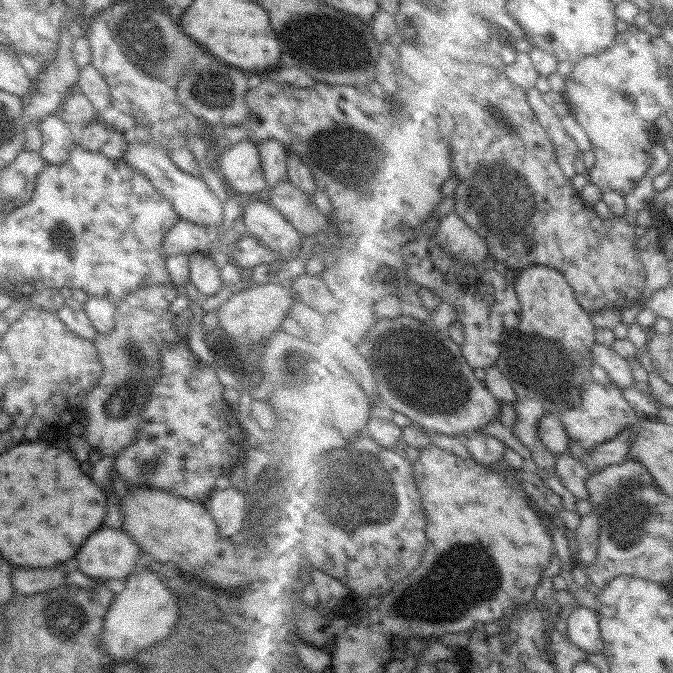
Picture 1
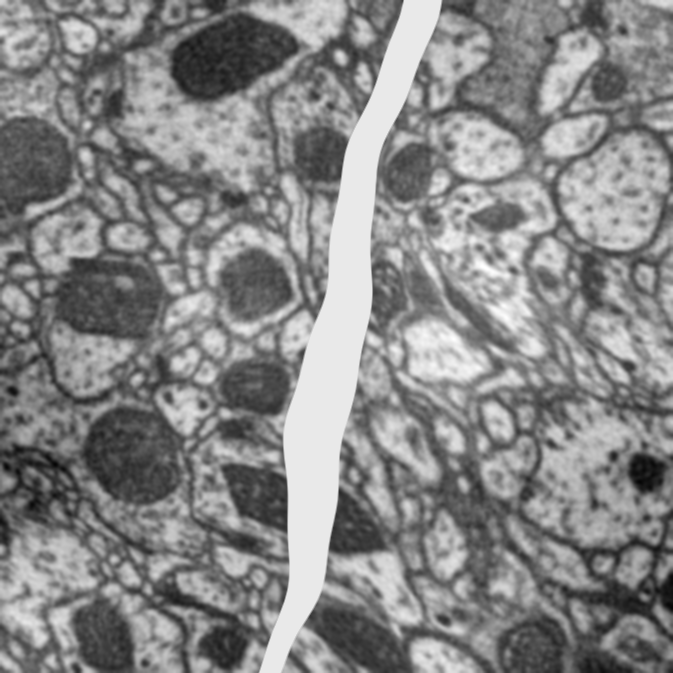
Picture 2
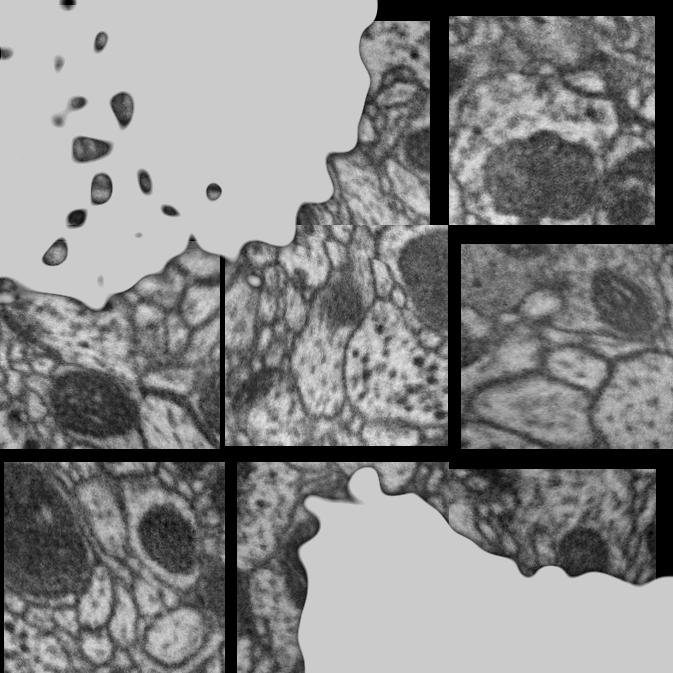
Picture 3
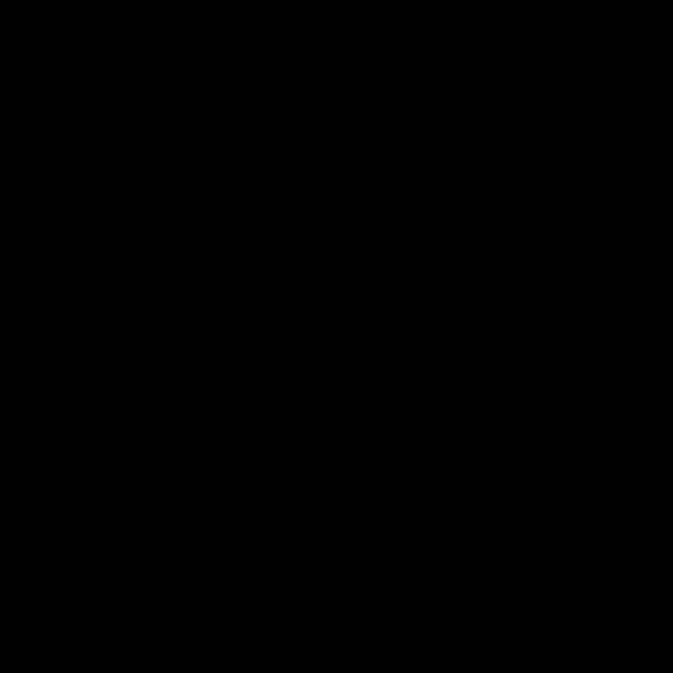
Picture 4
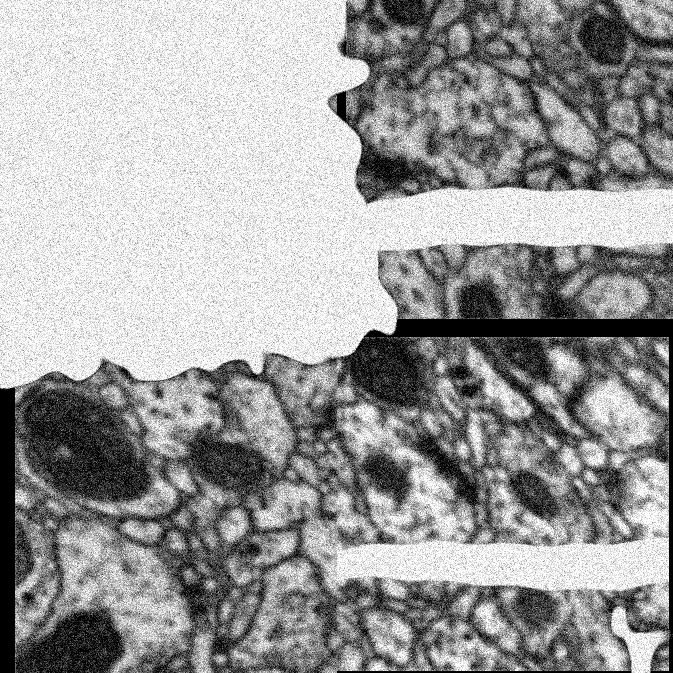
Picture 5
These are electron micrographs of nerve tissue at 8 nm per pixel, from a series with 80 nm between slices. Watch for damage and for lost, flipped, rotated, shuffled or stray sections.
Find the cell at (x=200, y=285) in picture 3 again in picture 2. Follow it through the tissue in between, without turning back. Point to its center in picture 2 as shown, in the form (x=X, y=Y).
(x=444, y=553)

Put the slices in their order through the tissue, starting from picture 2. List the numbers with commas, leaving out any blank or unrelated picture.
2, 1, 5, 3

